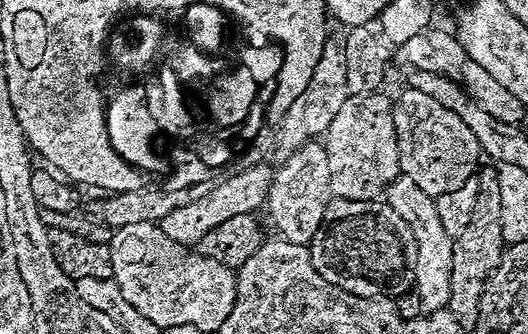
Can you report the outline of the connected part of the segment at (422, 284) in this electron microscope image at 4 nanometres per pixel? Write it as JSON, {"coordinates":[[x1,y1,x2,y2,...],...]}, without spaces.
{"coordinates":[[398,175,395,181,385,189,385,203,395,210,408,229,415,232,415,260,413,256,413,288,421,297,423,312,430,314,446,309,447,299,453,293,451,282,451,241,452,237,441,226,441,218,437,218,435,197,429,195,413,178]]}

